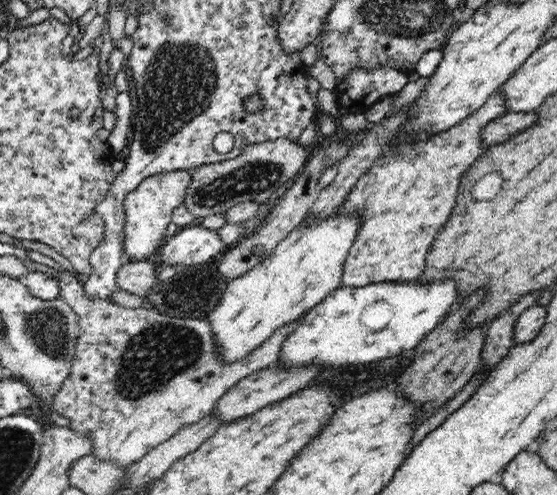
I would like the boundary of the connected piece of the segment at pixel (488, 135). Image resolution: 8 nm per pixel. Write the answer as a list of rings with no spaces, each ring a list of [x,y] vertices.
[[[537,110],[528,112],[506,112],[504,115],[488,122],[488,125],[482,129],[480,138],[483,145],[493,146],[500,143],[505,143],[522,133],[524,129],[534,127],[534,122],[537,120]]]

